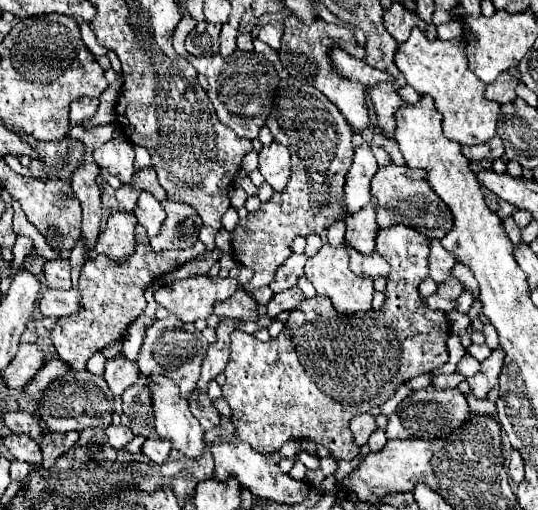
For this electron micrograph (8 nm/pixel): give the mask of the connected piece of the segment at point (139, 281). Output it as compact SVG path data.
M141 225L136 226L137 251L129 257L129 263L109 263L109 259L91 257L79 277L79 293L81 293L81 307L77 315L59 319L51 329L51 341L59 359L65 361L71 369L83 371L89 357L97 351L103 351L109 343L123 341L127 335L127 327L141 317L147 301L143 301L145 289L157 281L159 277L175 271L177 267L185 265L189 259L195 259L205 251L205 245L199 241L189 249L181 251L153 251L149 245L149 237Z

